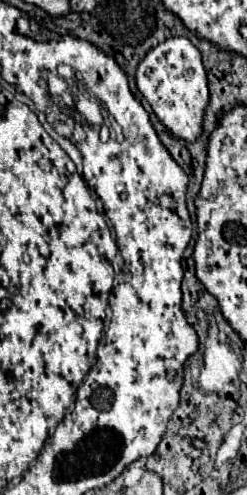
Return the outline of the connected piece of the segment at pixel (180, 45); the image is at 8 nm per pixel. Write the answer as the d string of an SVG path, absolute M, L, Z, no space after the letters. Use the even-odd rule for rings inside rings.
M169 38L151 48L137 66L137 88L151 104L159 122L171 132L173 138L195 142L203 134L205 108L209 104L207 72L201 62L199 50L187 38Z

